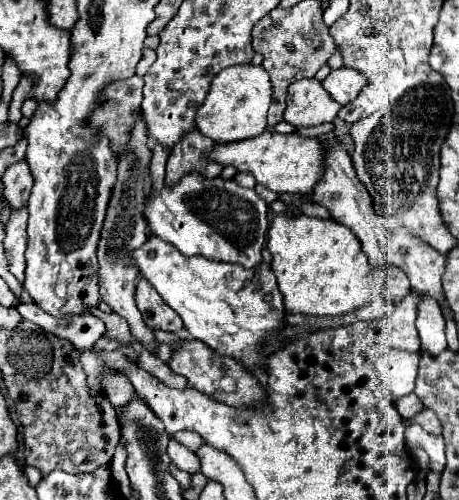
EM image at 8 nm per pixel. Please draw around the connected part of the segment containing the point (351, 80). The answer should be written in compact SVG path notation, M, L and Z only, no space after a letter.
M340 68L330 72L322 86L338 104L344 106L354 100L364 86L368 86L368 78L354 68Z

